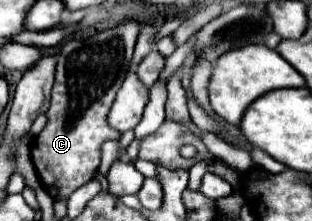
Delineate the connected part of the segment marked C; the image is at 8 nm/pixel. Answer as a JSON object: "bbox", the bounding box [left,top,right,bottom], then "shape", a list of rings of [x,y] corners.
{"bbox":[31,17,139,201],"shape":[[[129,17],[113,29],[99,31],[85,39],[65,41],[57,55],[51,105],[45,113],[47,125],[35,137],[31,147],[31,161],[37,169],[37,175],[55,201],[69,199],[75,189],[93,179],[101,163],[103,141],[121,139],[121,133],[109,127],[107,113],[129,71],[137,35],[139,21]]]}

